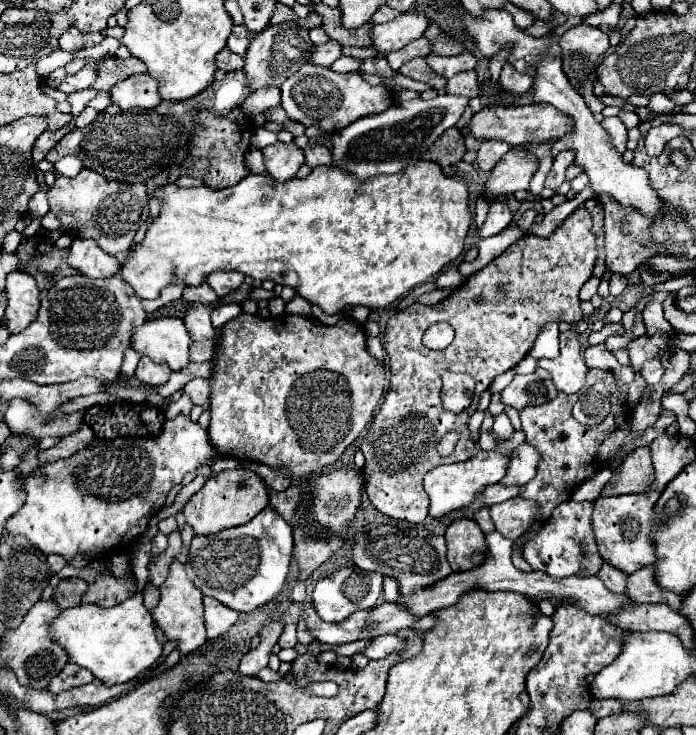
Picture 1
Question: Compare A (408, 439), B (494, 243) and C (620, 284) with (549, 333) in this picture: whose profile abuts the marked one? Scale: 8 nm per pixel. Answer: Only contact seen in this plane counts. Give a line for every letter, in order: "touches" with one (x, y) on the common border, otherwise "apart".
A: touches (539, 332)
B: apart
C: apart

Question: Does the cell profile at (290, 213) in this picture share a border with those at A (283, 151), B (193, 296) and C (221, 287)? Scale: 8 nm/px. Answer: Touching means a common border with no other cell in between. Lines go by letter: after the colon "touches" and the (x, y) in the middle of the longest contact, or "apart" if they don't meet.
A: touches (276, 178)
B: touches (196, 284)
C: touches (226, 269)

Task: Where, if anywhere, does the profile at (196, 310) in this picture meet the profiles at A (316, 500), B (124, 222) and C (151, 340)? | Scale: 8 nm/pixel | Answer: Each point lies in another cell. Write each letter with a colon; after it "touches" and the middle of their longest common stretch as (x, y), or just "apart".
A: apart
B: apart
C: touches (187, 331)

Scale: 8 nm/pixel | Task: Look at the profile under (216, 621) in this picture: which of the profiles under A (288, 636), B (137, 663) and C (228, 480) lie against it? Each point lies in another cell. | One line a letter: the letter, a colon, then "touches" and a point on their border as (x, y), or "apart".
A: apart
B: apart
C: apart

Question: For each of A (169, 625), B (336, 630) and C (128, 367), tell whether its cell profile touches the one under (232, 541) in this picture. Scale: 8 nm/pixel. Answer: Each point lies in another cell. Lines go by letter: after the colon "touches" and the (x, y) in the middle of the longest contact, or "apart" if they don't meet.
A: touches (192, 581)
B: apart
C: apart

